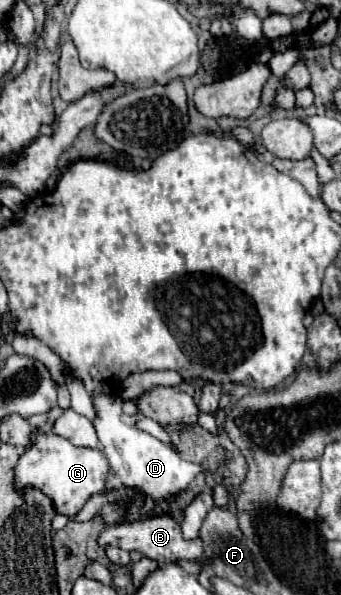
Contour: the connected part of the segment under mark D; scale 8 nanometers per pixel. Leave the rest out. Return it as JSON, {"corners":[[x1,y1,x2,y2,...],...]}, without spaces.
{"corners":[[107,395,95,397,95,411,97,411,95,431,97,431,99,443,103,445,101,449,107,457,109,467,119,475,119,479,125,487,137,489,145,497,151,497,155,501,169,499,169,497,183,493,189,487,189,483,195,479,195,475,201,471,201,467,181,459,173,449,163,445,153,435,149,435,137,427,125,425,119,419,121,417,121,403,123,401,117,397,107,397]]}

